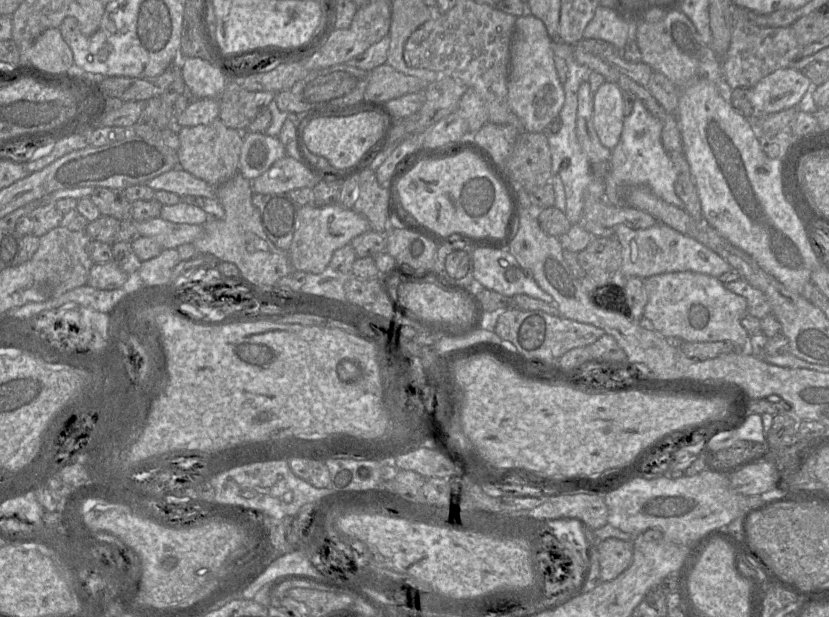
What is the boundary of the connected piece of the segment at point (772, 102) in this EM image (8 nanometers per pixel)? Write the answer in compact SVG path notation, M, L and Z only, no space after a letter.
M789 66L776 70L748 88L748 99L755 115L766 115L804 104L810 79Z

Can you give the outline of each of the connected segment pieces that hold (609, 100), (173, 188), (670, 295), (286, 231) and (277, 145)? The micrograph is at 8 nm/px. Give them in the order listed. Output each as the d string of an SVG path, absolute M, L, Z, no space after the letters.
M605 81L593 95L593 126L601 144L613 150L624 120L623 92L614 82Z
M179 166L148 180L145 184L154 191L165 190L179 196L195 195L205 198L214 197L216 192L216 186L209 185Z
M691 271L670 272L643 279L647 304L643 322L663 337L678 337L686 342L730 341L750 352L749 334L741 324L747 301L724 286L718 278Z
M252 194L252 203L258 209L263 230L279 249L288 251L295 231L295 206L286 194Z
M245 129L242 131L238 173L252 181L284 155L284 147L277 136Z

